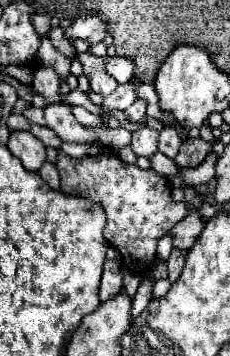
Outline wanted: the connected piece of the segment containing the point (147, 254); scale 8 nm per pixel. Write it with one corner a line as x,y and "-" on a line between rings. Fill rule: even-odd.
59,152
57,172
61,176
61,192
77,194
95,204
101,204
107,214
105,240
119,250
123,264
139,274
147,272
157,260
157,238
169,234
169,230
187,216
185,202
173,202
171,184
167,178
153,170
141,170
137,166
121,162
113,152
101,156
69,158

